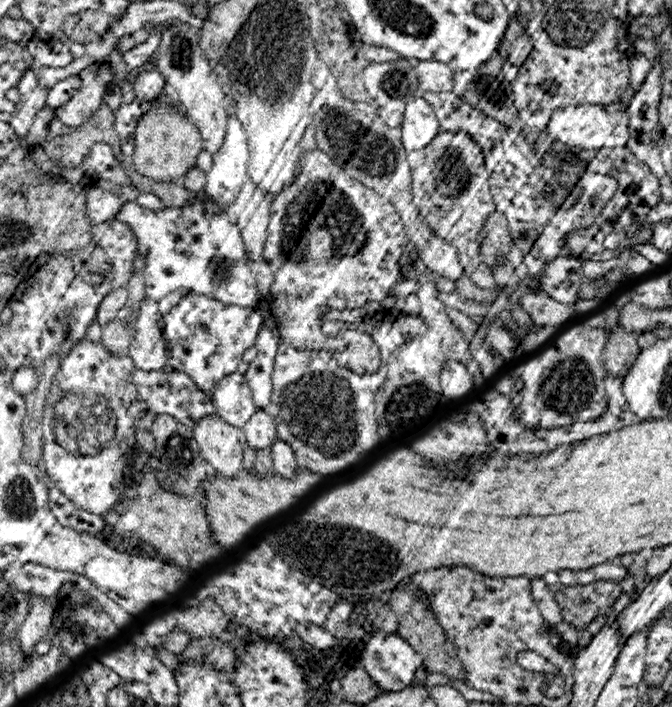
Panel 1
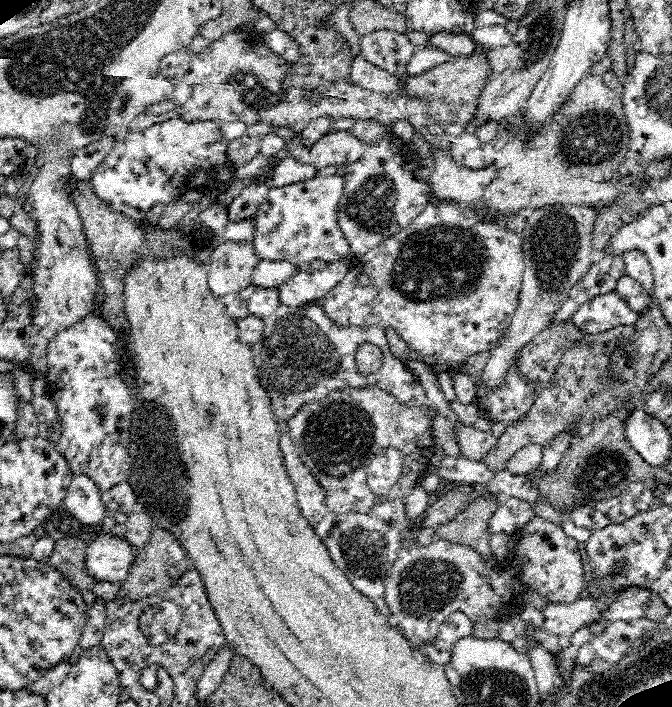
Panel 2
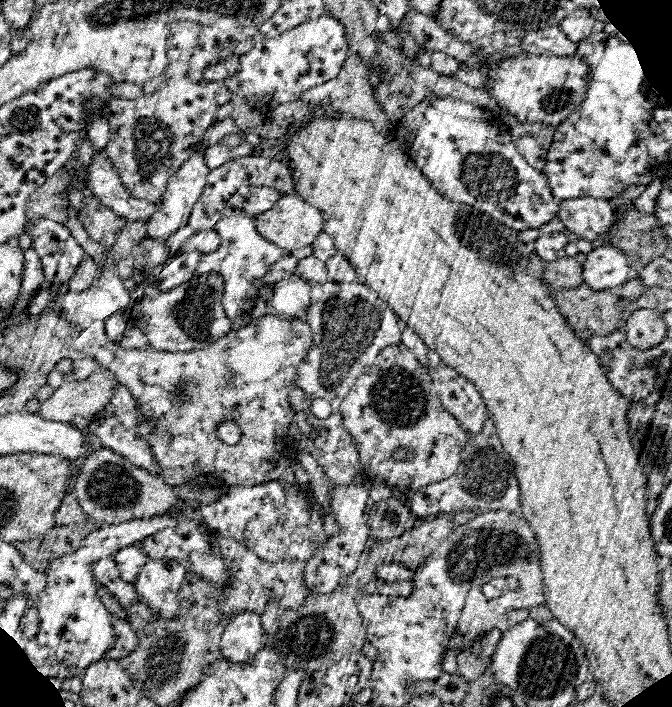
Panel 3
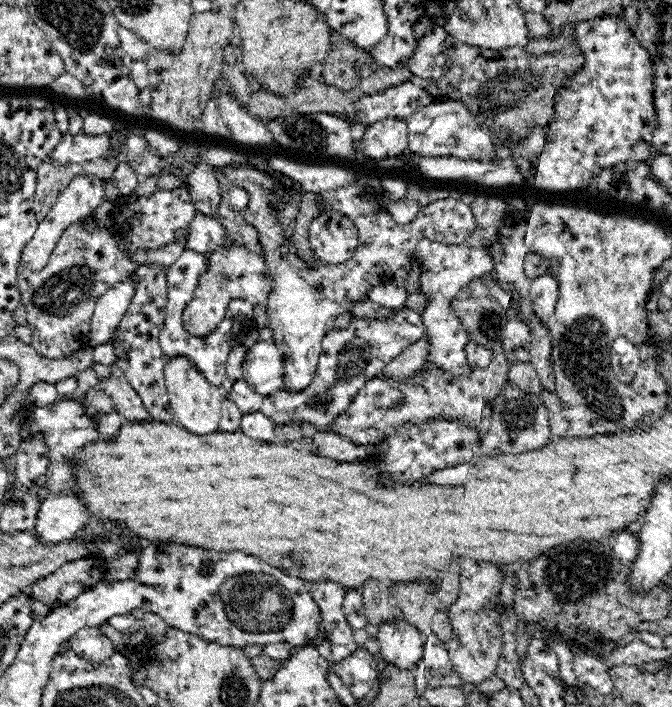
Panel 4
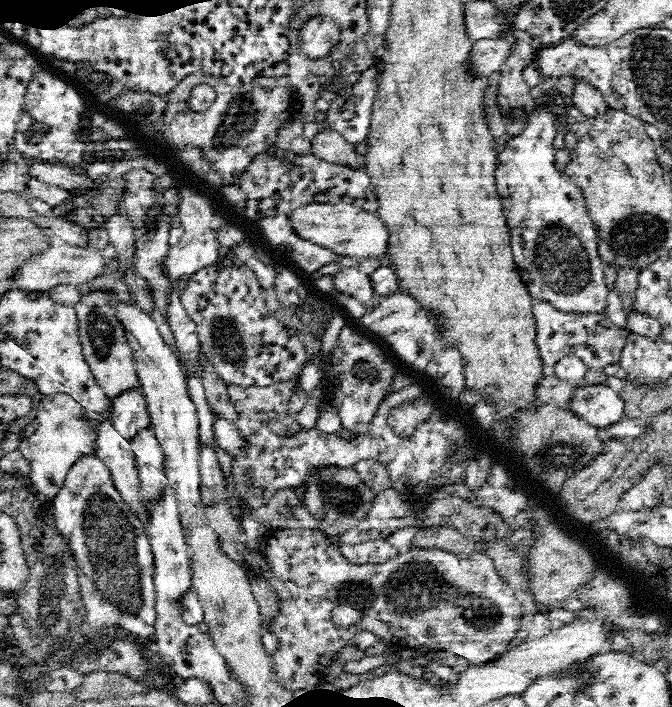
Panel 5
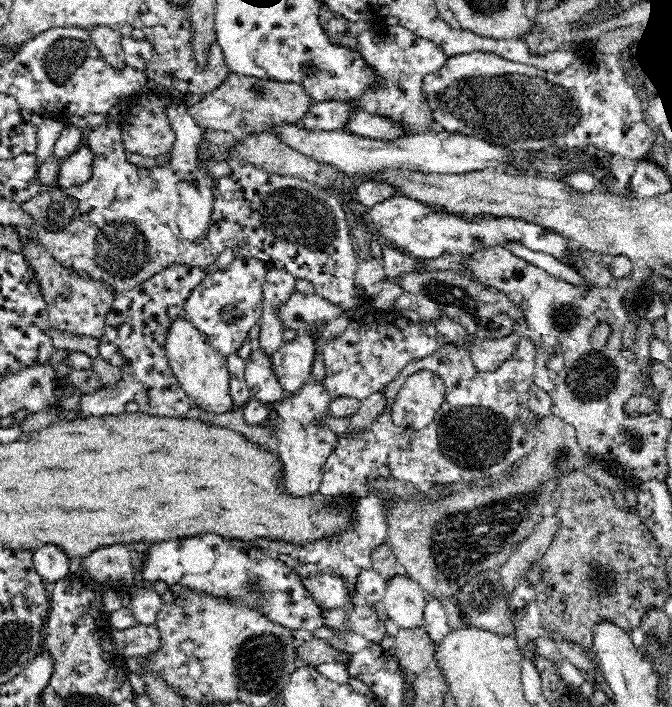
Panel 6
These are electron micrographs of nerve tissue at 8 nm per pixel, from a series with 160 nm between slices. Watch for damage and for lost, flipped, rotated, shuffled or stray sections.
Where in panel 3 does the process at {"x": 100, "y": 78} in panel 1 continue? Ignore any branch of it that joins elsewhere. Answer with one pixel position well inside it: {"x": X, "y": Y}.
{"x": 5, "y": 265}

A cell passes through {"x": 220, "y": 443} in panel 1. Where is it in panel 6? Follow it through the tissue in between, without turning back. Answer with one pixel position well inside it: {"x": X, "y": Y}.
{"x": 204, "y": 373}

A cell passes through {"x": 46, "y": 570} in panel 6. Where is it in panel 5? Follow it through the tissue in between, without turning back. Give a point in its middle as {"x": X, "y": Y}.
{"x": 490, "y": 54}

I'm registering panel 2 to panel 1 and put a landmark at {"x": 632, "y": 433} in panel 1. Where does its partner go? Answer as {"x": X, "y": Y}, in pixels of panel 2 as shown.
{"x": 414, "y": 662}

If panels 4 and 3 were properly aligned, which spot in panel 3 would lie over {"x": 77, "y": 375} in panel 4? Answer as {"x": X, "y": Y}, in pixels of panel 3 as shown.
{"x": 227, "y": 111}

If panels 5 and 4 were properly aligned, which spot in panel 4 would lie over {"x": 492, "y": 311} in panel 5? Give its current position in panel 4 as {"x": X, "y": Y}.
{"x": 289, "y": 525}

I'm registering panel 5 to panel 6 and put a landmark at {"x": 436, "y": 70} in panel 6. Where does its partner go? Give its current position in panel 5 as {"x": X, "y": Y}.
{"x": 67, "y": 488}

